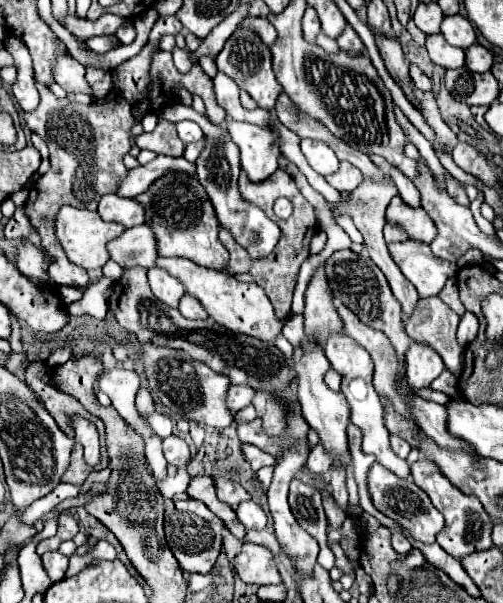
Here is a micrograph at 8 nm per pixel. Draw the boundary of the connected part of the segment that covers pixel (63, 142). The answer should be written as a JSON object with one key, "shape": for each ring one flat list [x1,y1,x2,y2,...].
{"shape":[[37,84,37,88,41,94,41,104,35,112,27,112,23,120,47,142,51,152,51,170,37,180,35,196,31,196,25,204,25,214,41,236,41,246,53,258,49,266,51,278,61,286,87,286,87,270,69,262,51,224,55,222,59,208,65,204,97,210,101,196,117,192,121,180,125,180,127,168,123,164,123,156,131,150,131,128,135,124,131,104,125,98,117,98,111,102,83,106,71,100,55,98,55,94,49,88,41,88,41,84]]}

